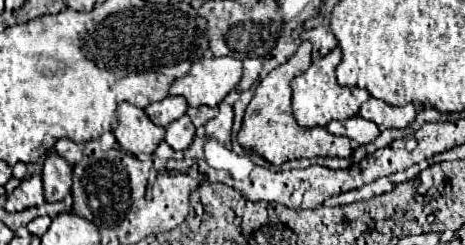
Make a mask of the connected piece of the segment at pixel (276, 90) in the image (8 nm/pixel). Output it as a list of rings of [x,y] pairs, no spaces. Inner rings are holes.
[[[310,41],[300,43],[298,51],[292,55],[292,59],[288,59],[284,65],[276,67],[274,71],[270,71],[260,81],[254,99],[246,107],[242,129],[238,133],[238,143],[244,149],[252,149],[254,153],[264,157],[274,167],[280,167],[282,163],[286,163],[290,159],[300,159],[300,157],[308,157],[308,159],[312,159],[312,157],[342,157],[342,159],[350,159],[352,157],[350,139],[336,137],[336,135],[328,133],[324,127],[302,129],[292,119],[292,107],[290,107],[292,89],[290,89],[290,83],[292,83],[294,77],[298,77],[300,73],[304,73],[310,67],[310,63],[312,63],[310,55],[312,55],[312,43]]]

